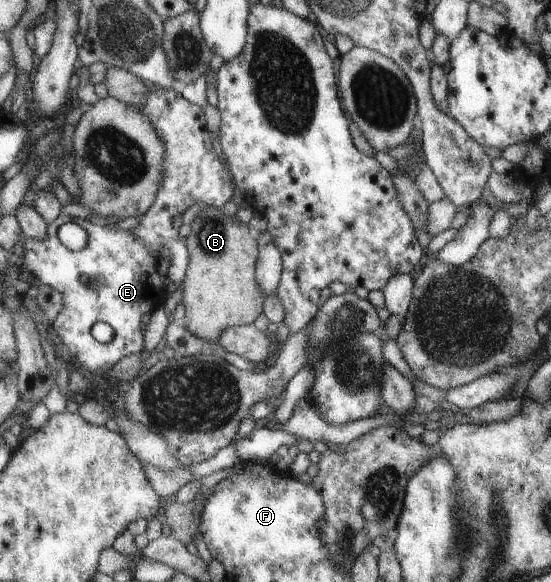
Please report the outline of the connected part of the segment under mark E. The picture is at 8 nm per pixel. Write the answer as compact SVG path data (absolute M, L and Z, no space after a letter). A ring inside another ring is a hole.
M61 215L55 222L48 225L48 235L45 239L36 241L35 239L23 239L23 260L19 263L20 267L31 271L39 284L49 285L61 291L65 299L64 309L52 324L52 333L57 334L71 354L78 362L87 368L92 374L97 374L107 378L108 372L126 356L137 354L145 348L145 334L143 318L145 314L150 314L159 306L167 302L167 292L165 292L165 279L167 273L162 275L163 260L159 253L154 253L131 229L108 227L101 224L100 220L92 218L79 218ZM66 222L78 222L83 228L87 229L90 236L87 248L79 252L69 250L61 240L59 240L59 228ZM93 280L99 280L102 284L100 290L93 288ZM97 322L107 322L114 330L114 336L108 343L101 343L95 340L91 334L91 328Z

